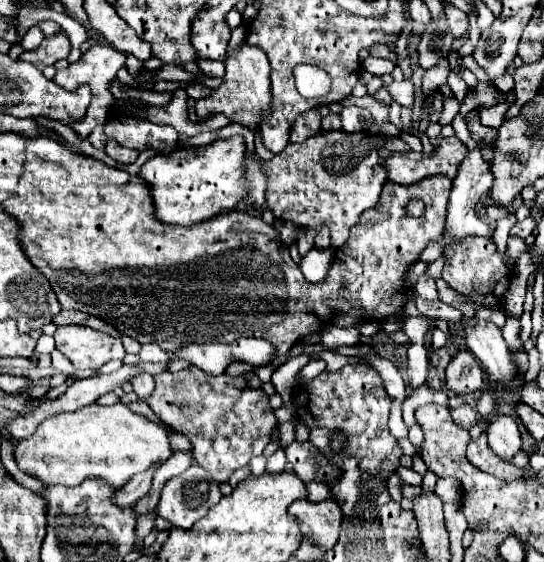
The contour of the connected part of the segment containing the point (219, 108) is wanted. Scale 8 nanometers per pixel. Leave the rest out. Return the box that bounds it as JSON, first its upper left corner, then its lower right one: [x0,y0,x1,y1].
[196,46,272,128]

